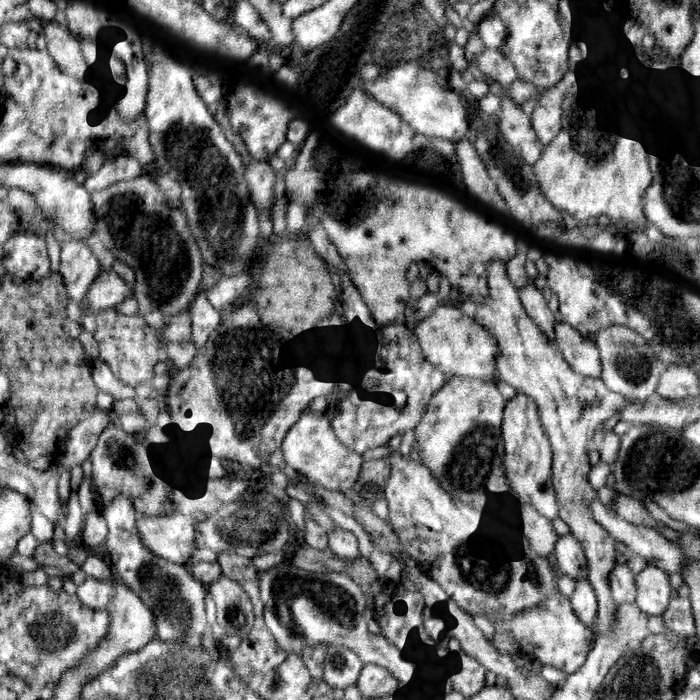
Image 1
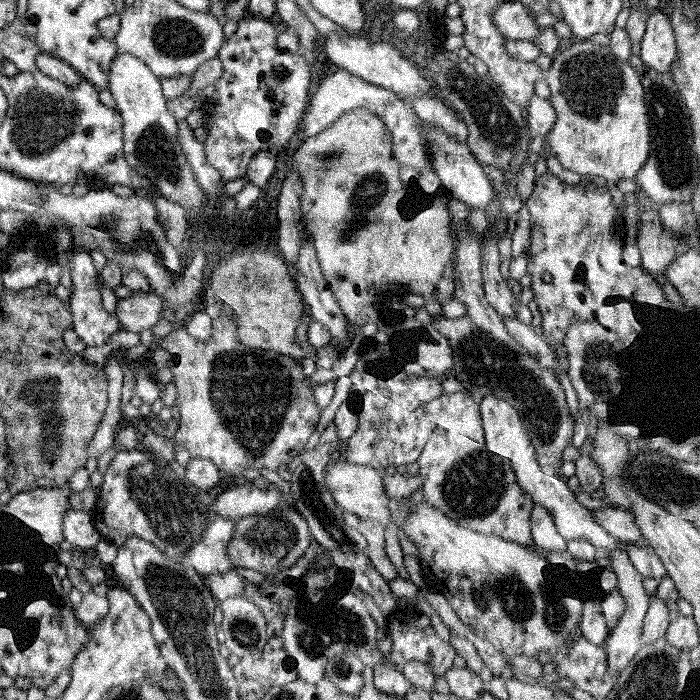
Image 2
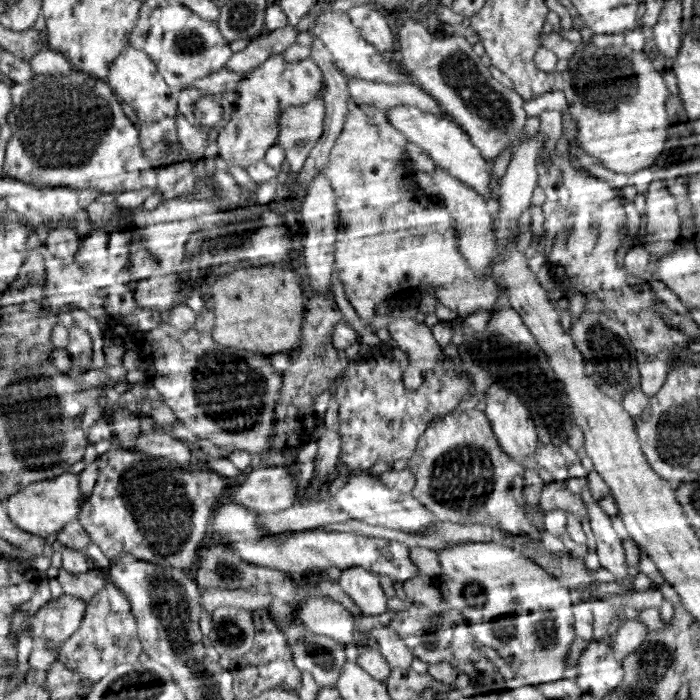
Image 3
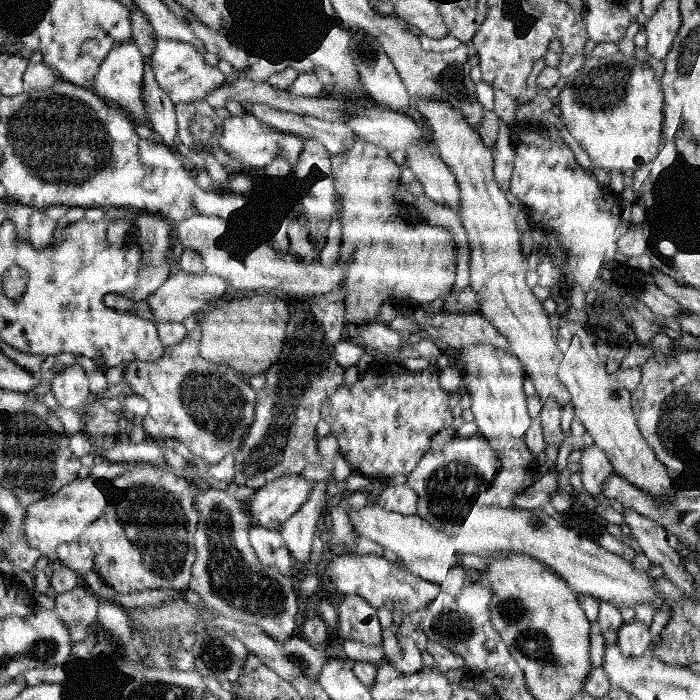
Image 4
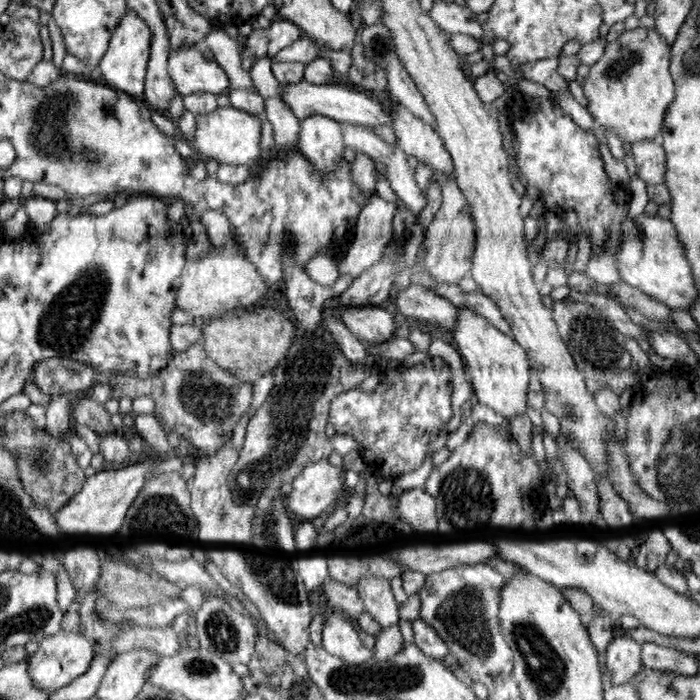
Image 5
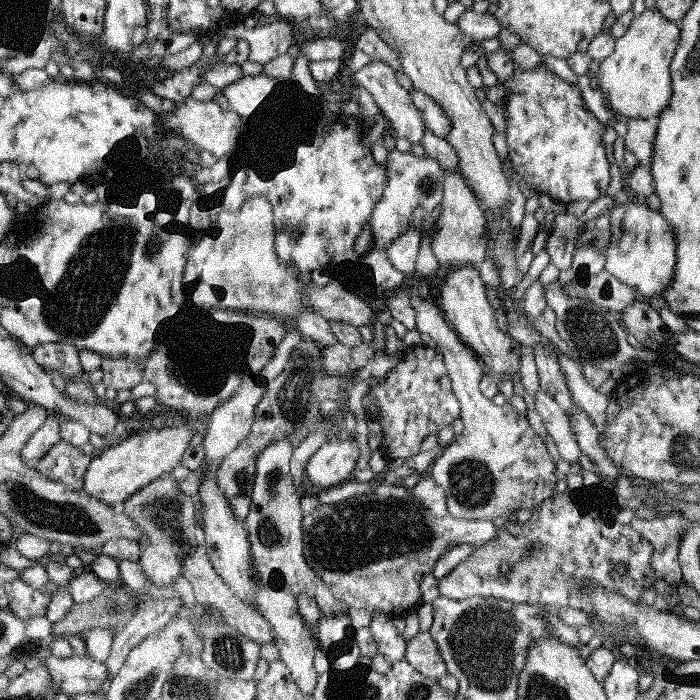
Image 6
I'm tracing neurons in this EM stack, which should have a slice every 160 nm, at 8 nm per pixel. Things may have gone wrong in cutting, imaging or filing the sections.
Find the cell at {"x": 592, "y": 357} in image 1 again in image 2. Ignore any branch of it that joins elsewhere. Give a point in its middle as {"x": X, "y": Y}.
{"x": 542, "y": 352}

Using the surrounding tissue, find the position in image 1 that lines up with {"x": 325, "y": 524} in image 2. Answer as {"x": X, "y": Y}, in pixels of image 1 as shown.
{"x": 317, "y": 511}

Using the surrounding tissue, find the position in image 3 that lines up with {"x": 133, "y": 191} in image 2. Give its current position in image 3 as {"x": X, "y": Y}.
{"x": 145, "y": 196}

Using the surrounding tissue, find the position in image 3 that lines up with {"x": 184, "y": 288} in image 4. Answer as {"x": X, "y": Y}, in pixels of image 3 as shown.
{"x": 191, "y": 272}

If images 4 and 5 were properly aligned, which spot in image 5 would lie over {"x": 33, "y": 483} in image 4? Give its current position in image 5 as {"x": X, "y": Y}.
{"x": 41, "y": 490}

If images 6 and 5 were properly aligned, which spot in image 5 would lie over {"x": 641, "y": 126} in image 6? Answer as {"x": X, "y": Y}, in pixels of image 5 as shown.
{"x": 641, "y": 131}

